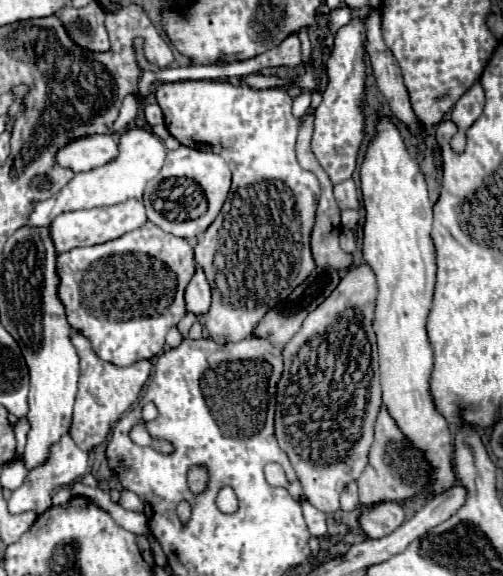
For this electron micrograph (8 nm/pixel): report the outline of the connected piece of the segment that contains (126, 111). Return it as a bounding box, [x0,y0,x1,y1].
[111,95,143,134]

